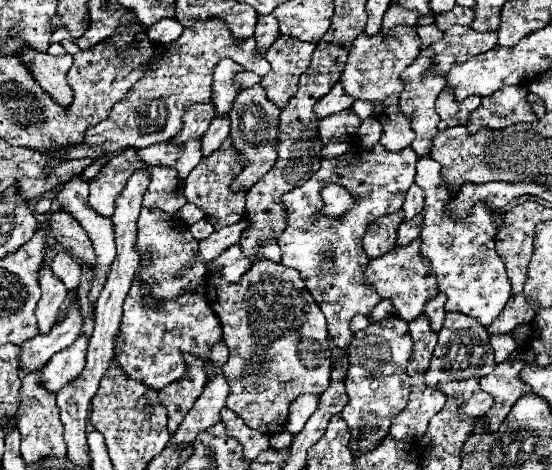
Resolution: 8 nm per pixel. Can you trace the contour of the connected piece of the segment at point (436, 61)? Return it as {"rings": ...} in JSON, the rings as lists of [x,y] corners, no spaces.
{"rings":[[[453,26],[445,32],[445,36],[431,46],[431,50],[435,52],[433,56],[433,72],[435,76],[441,74],[445,76],[449,72],[449,68],[453,66],[453,62],[467,62],[469,58],[487,52],[489,48],[493,48],[497,44],[497,32],[475,32],[471,26]]]}

